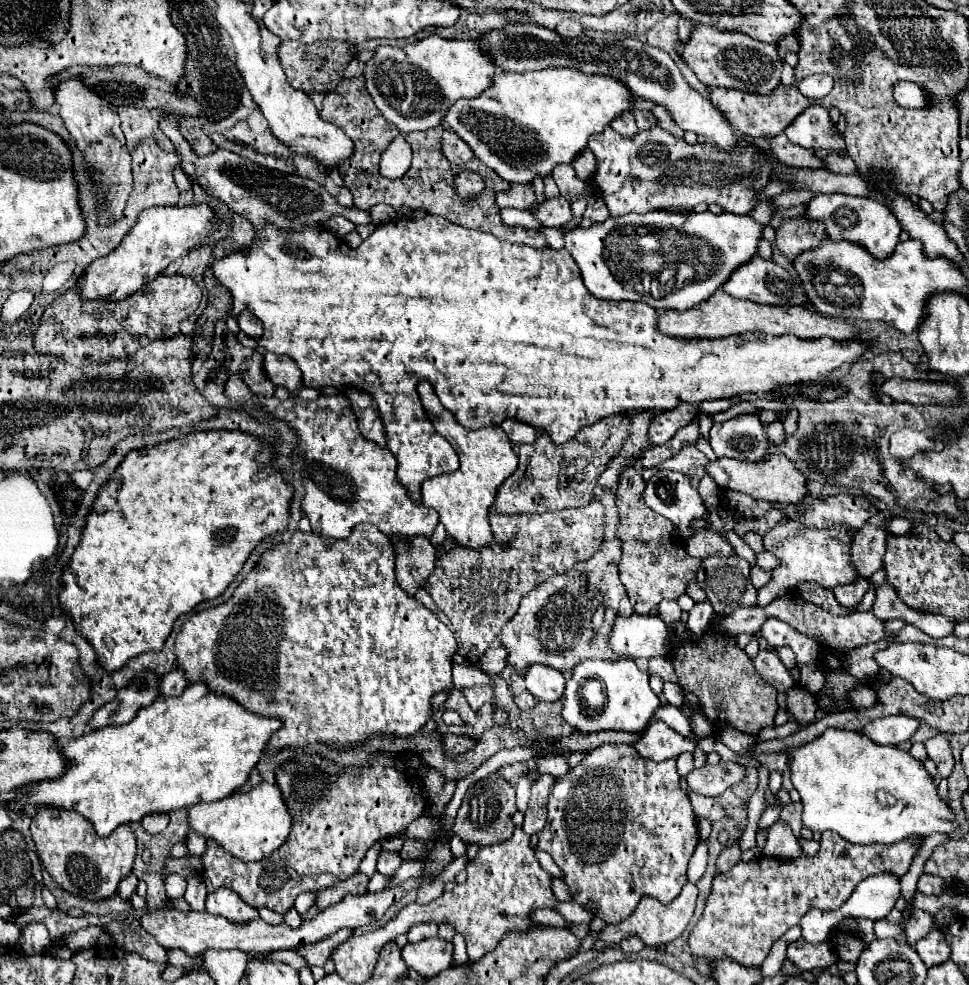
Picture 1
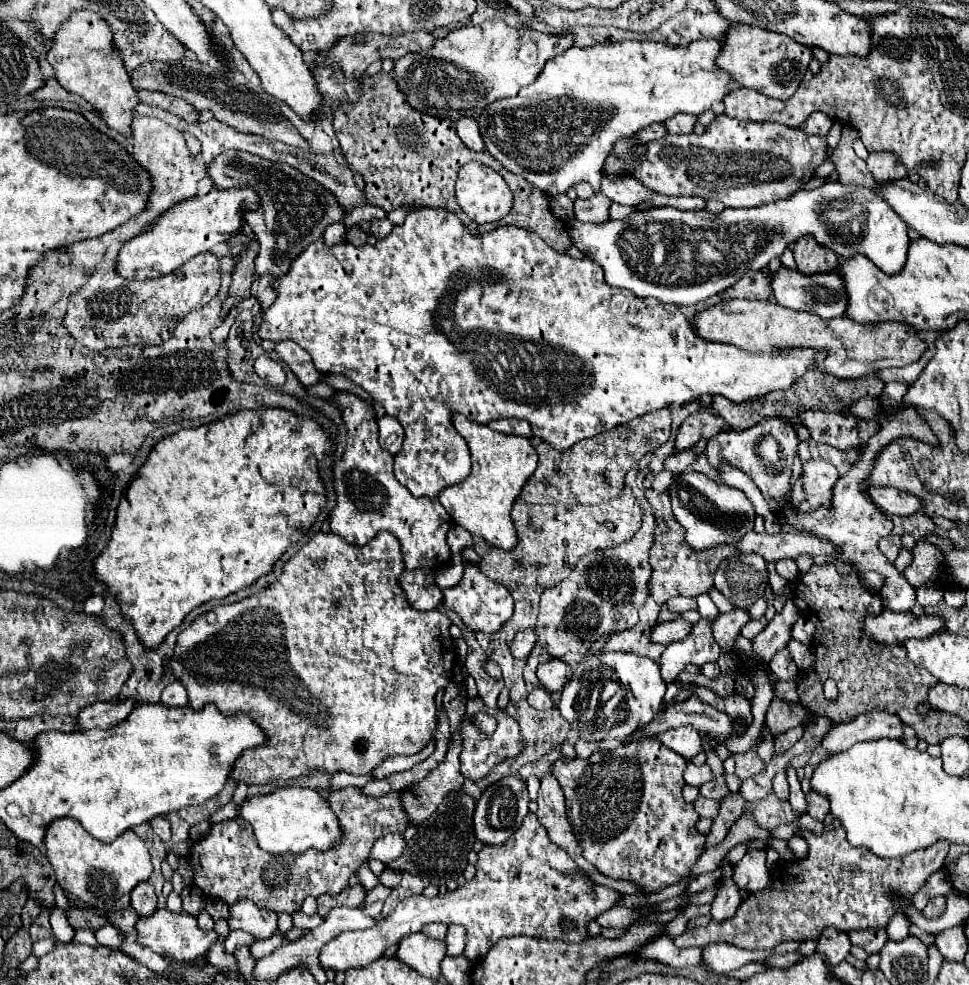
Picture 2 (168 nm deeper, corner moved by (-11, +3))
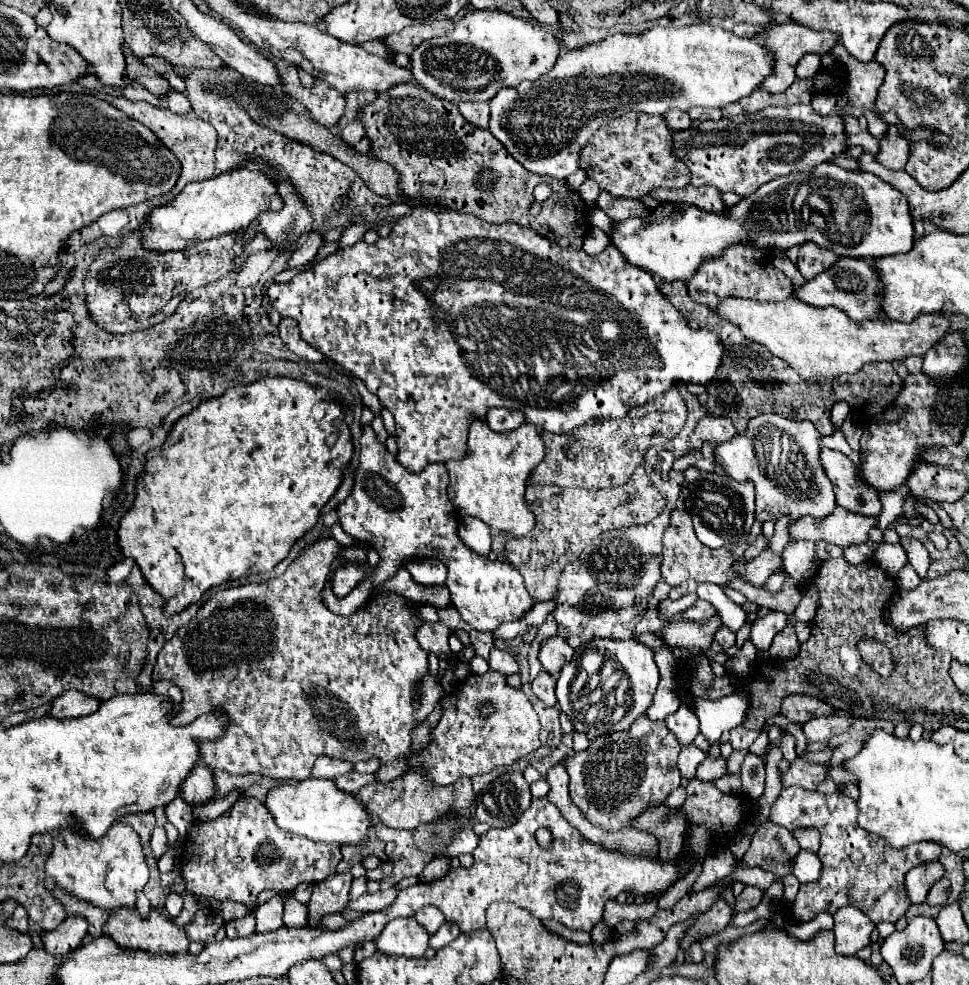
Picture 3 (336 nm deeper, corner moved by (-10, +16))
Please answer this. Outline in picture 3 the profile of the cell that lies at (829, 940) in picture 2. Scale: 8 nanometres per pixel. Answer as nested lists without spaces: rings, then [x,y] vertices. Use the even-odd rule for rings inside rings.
[[[844,906],[834,912],[834,936],[836,952],[842,956],[854,956],[860,948],[870,944],[870,932],[874,924],[870,918],[854,906]]]

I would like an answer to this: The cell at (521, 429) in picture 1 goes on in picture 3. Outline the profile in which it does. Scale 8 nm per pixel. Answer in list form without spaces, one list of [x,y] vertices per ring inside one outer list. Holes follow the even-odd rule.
[[[490,408],[486,414],[490,428],[496,432],[508,432],[518,428],[524,422],[524,414],[520,410],[506,410],[506,408]]]

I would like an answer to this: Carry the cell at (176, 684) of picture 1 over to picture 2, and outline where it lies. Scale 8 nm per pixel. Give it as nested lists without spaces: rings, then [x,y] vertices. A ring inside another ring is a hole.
[[[171,681],[163,693],[161,693],[161,703],[163,705],[187,705],[187,693],[185,687],[179,681]]]

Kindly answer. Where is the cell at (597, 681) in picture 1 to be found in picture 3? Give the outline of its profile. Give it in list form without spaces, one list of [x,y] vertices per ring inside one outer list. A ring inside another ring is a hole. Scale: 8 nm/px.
[[[596,638],[582,644],[574,652],[572,660],[562,668],[560,678],[556,682],[556,698],[560,710],[574,724],[574,730],[586,732],[590,740],[594,740],[596,736],[630,728],[630,724],[638,716],[642,716],[652,704],[658,682],[660,674],[654,664],[654,652],[648,646],[634,638]],[[584,650],[596,650],[604,656],[602,668],[592,676],[580,664],[580,656],[584,654]]]

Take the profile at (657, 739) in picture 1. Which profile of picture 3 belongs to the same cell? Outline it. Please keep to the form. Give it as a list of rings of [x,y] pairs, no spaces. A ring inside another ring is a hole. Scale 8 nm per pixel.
[[[680,706],[674,714],[670,714],[666,720],[668,730],[678,738],[680,746],[688,746],[694,742],[694,738],[698,736],[698,718],[694,716],[694,710],[688,706]]]

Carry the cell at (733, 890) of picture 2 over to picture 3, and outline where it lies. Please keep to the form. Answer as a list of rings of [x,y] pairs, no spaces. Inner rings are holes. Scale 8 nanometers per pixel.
[[[716,900],[716,904],[714,904],[708,912],[704,912],[704,914],[698,918],[698,922],[692,926],[690,934],[682,940],[682,948],[686,950],[686,948],[688,948],[690,944],[694,944],[700,936],[712,936],[712,934],[724,930],[724,928],[728,926],[730,918],[732,918],[732,908],[728,906],[728,902]]]

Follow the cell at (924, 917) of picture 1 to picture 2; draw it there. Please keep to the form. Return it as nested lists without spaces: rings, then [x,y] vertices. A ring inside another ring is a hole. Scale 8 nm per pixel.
[[[933,897],[933,899],[927,903],[927,907],[923,909],[923,915],[925,915],[927,919],[937,919],[937,917],[945,911],[945,903],[947,903],[945,897]]]

